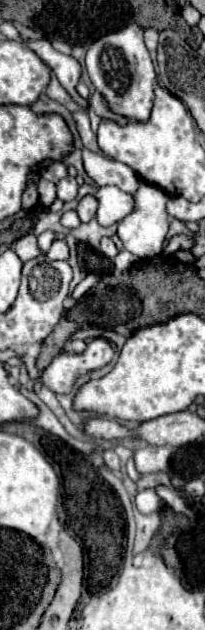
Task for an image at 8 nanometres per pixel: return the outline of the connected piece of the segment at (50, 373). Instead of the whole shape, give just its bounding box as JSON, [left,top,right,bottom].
[43,338,113,394]

